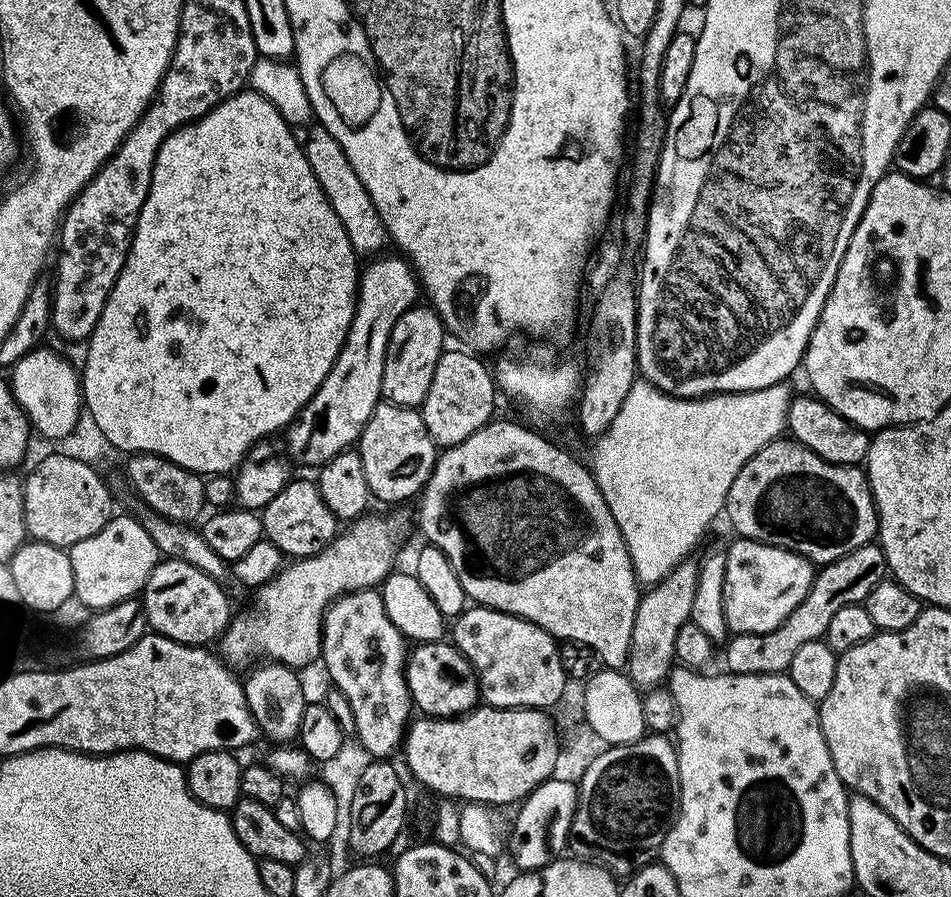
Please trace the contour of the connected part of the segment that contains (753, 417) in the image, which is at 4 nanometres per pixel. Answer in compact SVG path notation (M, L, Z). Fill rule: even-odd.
M637 378L634 386L630 386L630 394L622 401L622 407L614 417L614 422L610 422L610 430L606 430L601 436L595 437L592 448L592 460L590 459L590 471L596 480L598 490L602 498L606 498L606 506L610 506L610 514L614 514L614 522L618 522L618 530L626 542L626 550L630 554L632 570L636 575L637 581L641 585L651 586L666 578L670 570L677 568L682 561L689 559L693 555L692 551L696 548L696 543L704 536L704 531L716 520L716 515L725 511L728 502L728 491L742 466L758 450L765 448L771 440L777 439L785 431L788 422L788 407L792 405L794 391L792 392L791 383L781 382L753 392L725 392L714 396L701 396L695 400L683 400L681 396L667 396L662 390L658 390L650 381Z

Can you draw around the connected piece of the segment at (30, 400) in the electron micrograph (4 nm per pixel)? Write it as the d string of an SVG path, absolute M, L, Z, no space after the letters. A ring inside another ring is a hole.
M38 346L22 357L10 372L10 383L19 406L27 414L33 429L53 440L61 441L74 430L82 407L82 380L70 361Z

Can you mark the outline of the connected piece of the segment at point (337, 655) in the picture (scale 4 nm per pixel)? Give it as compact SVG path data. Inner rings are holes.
M363 588L357 592L345 592L326 610L322 626L320 660L328 671L331 687L339 690L354 710L355 739L372 758L388 758L391 752L401 747L404 733L408 730L410 717L414 712L412 695L406 686L404 665L408 663L409 645L404 636L390 622L386 606L376 588Z

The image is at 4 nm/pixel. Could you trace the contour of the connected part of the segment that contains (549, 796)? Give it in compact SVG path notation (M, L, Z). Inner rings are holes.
M553 778L541 782L530 795L519 801L512 820L512 833L506 836L506 852L512 855L520 872L533 872L535 868L545 868L554 854L560 854L569 843L568 830L572 825L576 809L577 785L568 780Z

